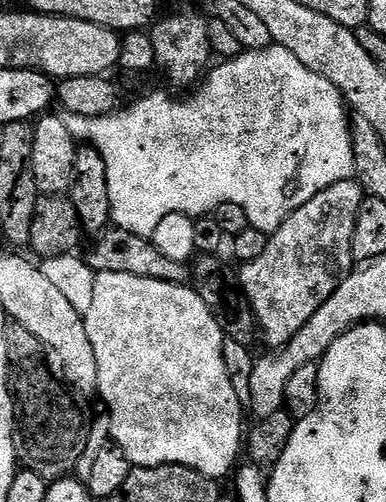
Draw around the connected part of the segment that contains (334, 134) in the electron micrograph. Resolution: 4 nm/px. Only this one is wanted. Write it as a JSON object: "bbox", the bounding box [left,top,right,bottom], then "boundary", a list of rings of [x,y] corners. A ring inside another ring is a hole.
{"bbox":[66,43,355,238],"boundary":[[[272,43],[270,48],[252,52],[245,50],[231,60],[216,63],[206,73],[205,79],[195,90],[196,92],[192,96],[187,96],[184,100],[174,100],[173,97],[166,96],[163,92],[155,92],[152,96],[141,97],[136,104],[131,104],[128,108],[127,105],[120,107],[118,112],[112,112],[109,116],[99,116],[88,120],[83,116],[68,115],[66,117],[69,134],[73,134],[76,141],[94,146],[101,154],[101,158],[105,158],[105,174],[109,178],[109,206],[111,207],[112,225],[122,226],[125,230],[136,232],[138,236],[151,238],[161,220],[170,212],[181,212],[189,217],[198,218],[214,213],[215,208],[225,202],[237,202],[237,206],[241,206],[241,210],[245,210],[247,223],[250,227],[270,234],[282,226],[285,218],[289,218],[289,214],[293,214],[301,206],[305,206],[305,202],[309,202],[309,198],[317,198],[317,194],[321,194],[321,190],[325,190],[337,182],[352,179],[355,167],[353,166],[348,105],[337,90],[337,86],[333,86],[333,82],[329,82],[321,74],[309,70],[309,66],[301,66],[301,62],[297,62],[295,55],[289,54],[289,50],[285,50],[279,44]]]}

